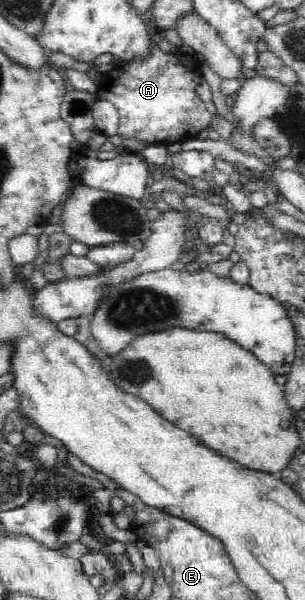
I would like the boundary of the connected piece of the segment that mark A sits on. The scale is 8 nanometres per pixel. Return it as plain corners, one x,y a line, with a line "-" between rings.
154,42
151,43
151,57
147,61
131,61
131,63
115,65
112,70
101,73
101,83
96,87
96,94
99,100
110,101
117,108
120,122
118,135
121,138
135,139
148,146
168,146
177,141
186,142
195,139
201,131
205,131
210,126
212,115
195,91
202,78
201,62
195,55
179,51
163,52

